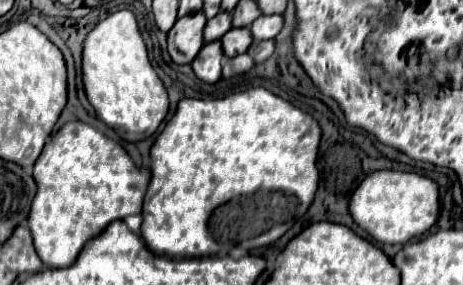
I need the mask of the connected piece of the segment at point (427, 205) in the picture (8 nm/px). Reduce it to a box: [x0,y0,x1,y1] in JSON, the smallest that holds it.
[351,171,441,245]

